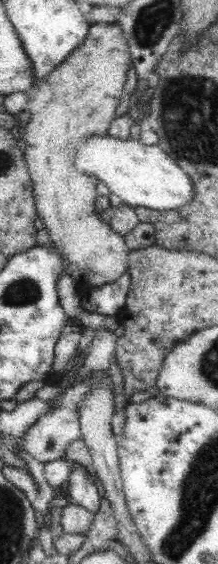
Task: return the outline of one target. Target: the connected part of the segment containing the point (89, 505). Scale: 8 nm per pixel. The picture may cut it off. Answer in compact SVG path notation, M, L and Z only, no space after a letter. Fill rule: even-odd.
M71 463L71 465L73 465L73 473L69 477L69 491L71 491L73 503L87 509L91 515L99 513L101 497L99 497L99 489L95 487L93 477L87 473L83 465L79 463Z

